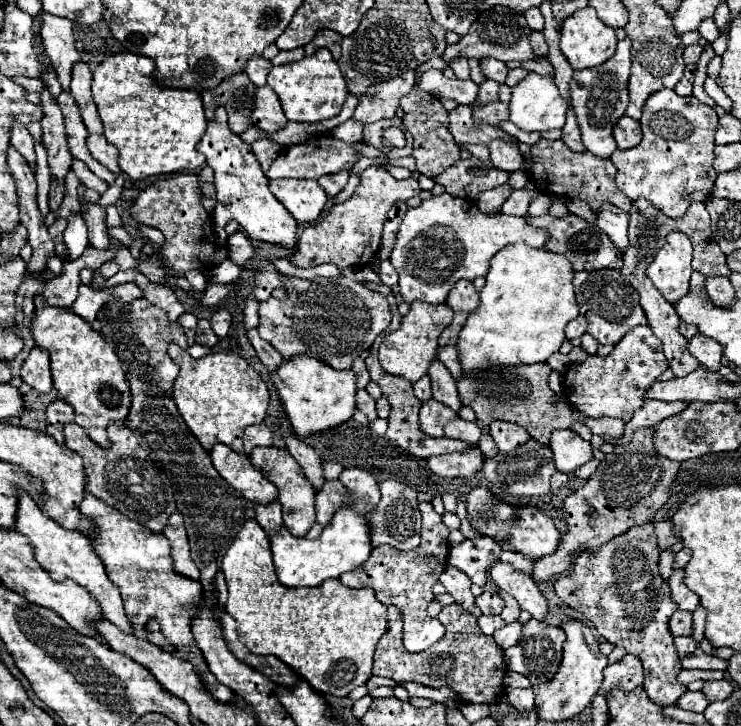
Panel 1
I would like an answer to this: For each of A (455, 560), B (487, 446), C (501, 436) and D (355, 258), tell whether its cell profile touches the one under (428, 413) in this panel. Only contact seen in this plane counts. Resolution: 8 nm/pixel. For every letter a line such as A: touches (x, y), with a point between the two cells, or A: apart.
A: apart
B: apart
C: apart
D: apart

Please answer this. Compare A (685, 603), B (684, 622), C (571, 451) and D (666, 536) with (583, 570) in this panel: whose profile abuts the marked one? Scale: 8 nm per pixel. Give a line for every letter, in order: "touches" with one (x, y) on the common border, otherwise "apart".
A: touches (671, 597)
B: touches (668, 626)
C: apart
D: touches (656, 538)

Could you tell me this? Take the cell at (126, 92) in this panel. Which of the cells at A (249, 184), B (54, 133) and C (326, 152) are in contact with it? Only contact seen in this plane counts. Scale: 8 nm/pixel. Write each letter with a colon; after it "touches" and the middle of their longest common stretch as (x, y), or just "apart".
A: touches (199, 141)
B: apart
C: apart

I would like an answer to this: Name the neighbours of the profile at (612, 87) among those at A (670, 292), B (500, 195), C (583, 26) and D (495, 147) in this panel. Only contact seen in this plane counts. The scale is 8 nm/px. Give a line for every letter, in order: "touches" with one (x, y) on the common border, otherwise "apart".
A: apart
B: apart
C: touches (602, 62)
D: apart

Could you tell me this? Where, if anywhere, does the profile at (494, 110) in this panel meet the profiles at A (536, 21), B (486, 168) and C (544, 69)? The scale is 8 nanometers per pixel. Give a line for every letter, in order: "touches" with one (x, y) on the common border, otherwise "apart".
A: apart
B: apart
C: apart

